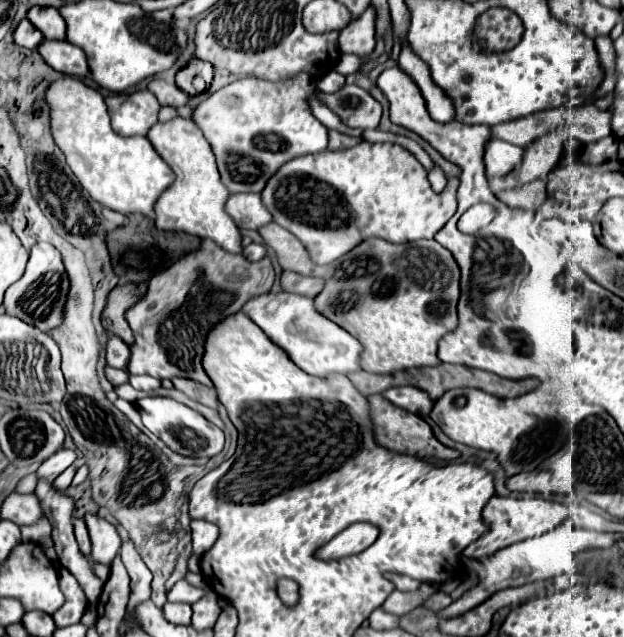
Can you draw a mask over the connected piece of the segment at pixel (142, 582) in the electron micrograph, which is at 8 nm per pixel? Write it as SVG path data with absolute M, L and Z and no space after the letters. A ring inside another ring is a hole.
M127 540L121 544L119 552L129 576L131 576L131 600L129 606L137 606L143 600L149 600L151 596L151 572L141 560L139 552L133 548L133 542Z

